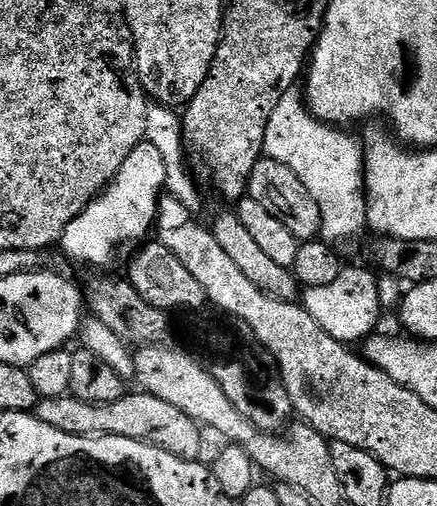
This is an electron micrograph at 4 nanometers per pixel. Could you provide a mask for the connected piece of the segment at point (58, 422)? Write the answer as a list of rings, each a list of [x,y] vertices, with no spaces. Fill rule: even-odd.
[[[144,391],[129,393],[118,401],[109,401],[106,405],[96,405],[93,401],[84,401],[81,397],[66,395],[63,397],[42,397],[38,400],[35,415],[59,431],[67,431],[80,437],[126,437],[136,441],[145,441],[148,445],[158,445],[168,453],[188,461],[198,460],[201,453],[202,426],[192,421],[179,407],[159,399]]]

